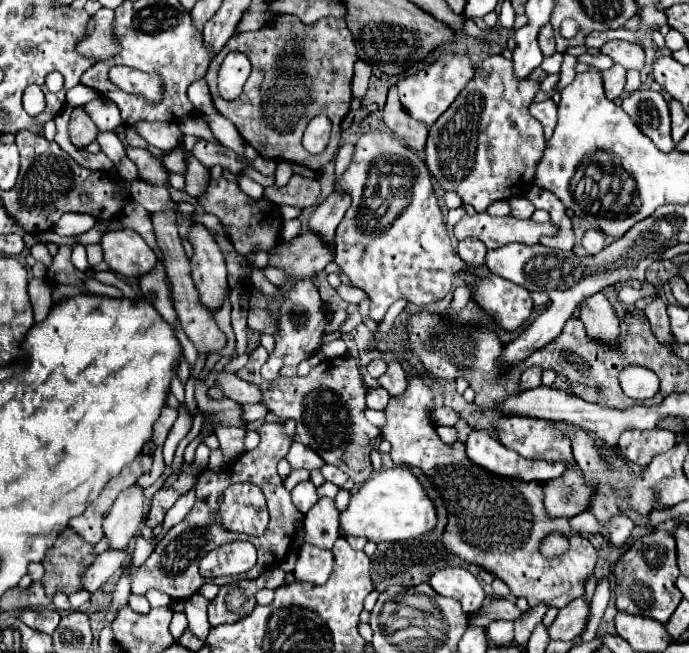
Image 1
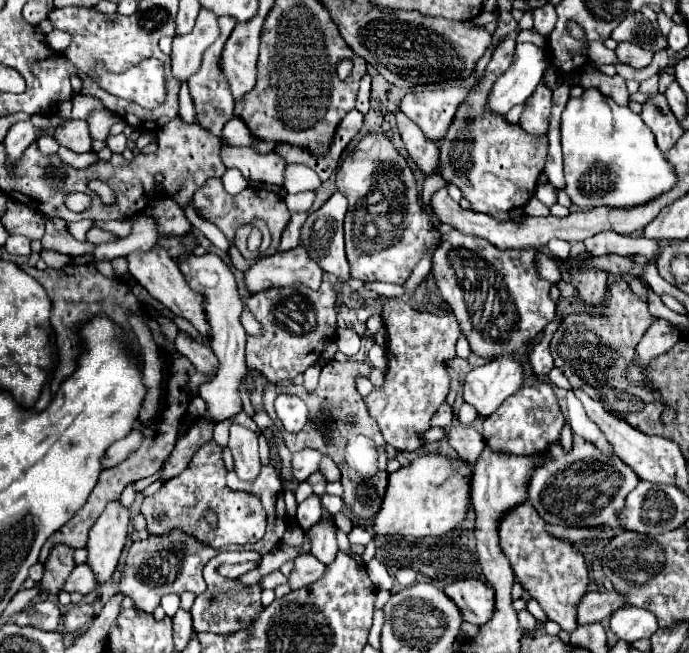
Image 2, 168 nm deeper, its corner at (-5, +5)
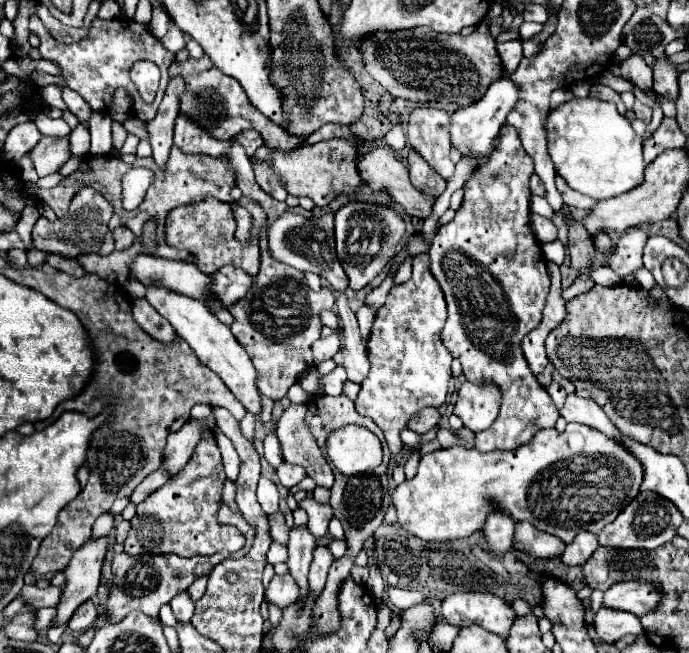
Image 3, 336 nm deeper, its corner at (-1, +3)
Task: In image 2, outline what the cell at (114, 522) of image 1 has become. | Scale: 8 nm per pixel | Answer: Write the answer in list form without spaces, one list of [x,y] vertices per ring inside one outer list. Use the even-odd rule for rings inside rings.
[[[110,502],[98,522],[92,526],[86,544],[86,564],[94,570],[94,574],[98,574],[98,586],[112,578],[128,536],[128,526],[130,512],[128,508],[120,506],[120,502]]]

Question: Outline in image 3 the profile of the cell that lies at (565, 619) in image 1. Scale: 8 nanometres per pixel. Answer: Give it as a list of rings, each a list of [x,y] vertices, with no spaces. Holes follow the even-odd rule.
[[[628,580],[610,586],[604,592],[604,600],[602,600],[602,608],[626,610],[636,616],[654,610],[656,604],[658,604],[656,588],[650,586],[650,582],[640,582],[640,580]]]

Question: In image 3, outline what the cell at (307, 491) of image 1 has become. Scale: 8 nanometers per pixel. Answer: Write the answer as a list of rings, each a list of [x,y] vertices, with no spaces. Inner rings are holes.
[[[296,526],[290,530],[290,542],[288,542],[288,568],[294,580],[298,580],[300,586],[300,598],[308,590],[308,566],[312,562],[312,550],[316,548],[316,538],[310,536],[308,526]]]

